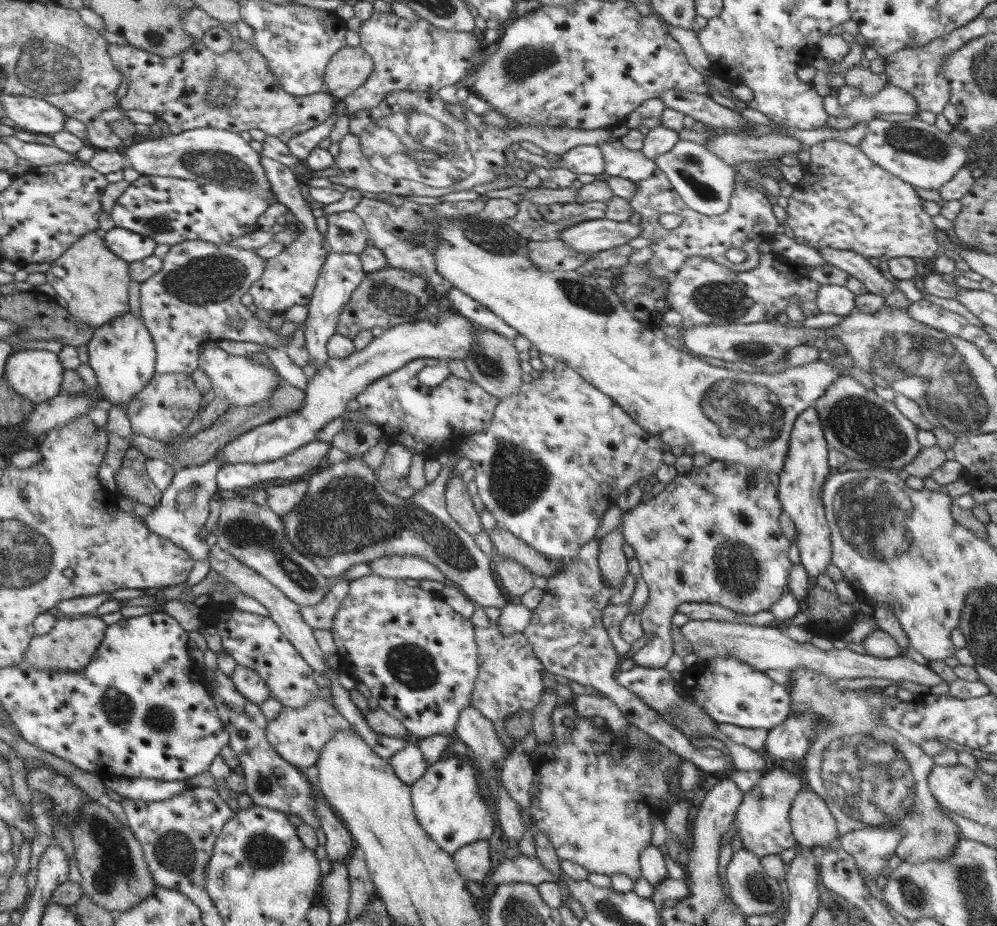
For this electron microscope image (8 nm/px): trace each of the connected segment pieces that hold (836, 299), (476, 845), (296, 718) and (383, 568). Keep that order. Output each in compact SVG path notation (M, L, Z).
M824 285L818 289L815 303L818 305L821 314L835 314L846 317L855 312L856 295L845 286Z
M478 840L462 846L451 855L456 864L456 870L467 882L486 884L486 879L493 872L488 840Z
M323 696L306 701L305 708L288 708L283 706L275 720L268 721L265 729L266 738L272 748L295 767L307 769L318 761L318 755L324 744L330 740L336 730L356 733L350 724L328 703Z
M386 555L368 561L372 574L392 579L414 578L420 580L437 580L446 582L445 576L432 566L428 560L416 556Z

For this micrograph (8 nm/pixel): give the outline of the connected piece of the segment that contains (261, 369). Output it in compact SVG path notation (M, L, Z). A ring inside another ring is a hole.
M220 348L204 349L196 362L198 367L204 370L204 374L210 378L212 390L217 398L228 400L228 406L256 406L274 394L278 384L282 384L282 377L276 371L275 367L266 367L250 359L248 355L232 355Z

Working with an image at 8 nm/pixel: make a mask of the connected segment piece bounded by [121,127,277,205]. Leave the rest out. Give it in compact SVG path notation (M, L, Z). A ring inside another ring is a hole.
M206 127L186 130L178 134L168 133L166 136L146 139L137 143L131 141L124 148L121 148L126 164L143 175L192 180L199 184L228 184L234 186L234 188L244 188L256 197L267 199L270 205L277 202L266 172L260 162L261 154L254 151L239 133Z

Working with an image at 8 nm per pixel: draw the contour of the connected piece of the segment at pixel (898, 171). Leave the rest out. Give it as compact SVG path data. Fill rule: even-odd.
M875 117L867 123L866 134L857 146L874 164L913 188L939 191L972 158L950 138L950 132L943 132L922 119L890 122Z

